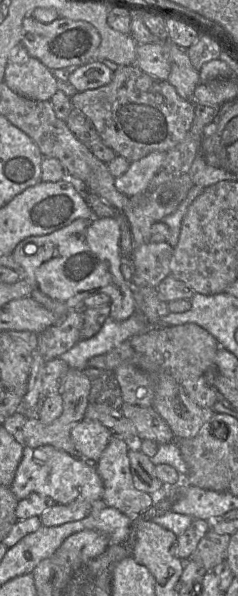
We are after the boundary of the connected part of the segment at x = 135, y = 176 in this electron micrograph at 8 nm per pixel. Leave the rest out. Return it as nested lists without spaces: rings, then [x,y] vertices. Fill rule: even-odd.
[[[152,152],[130,163],[128,170],[115,178],[115,187],[128,197],[144,193],[164,162],[166,152]]]

